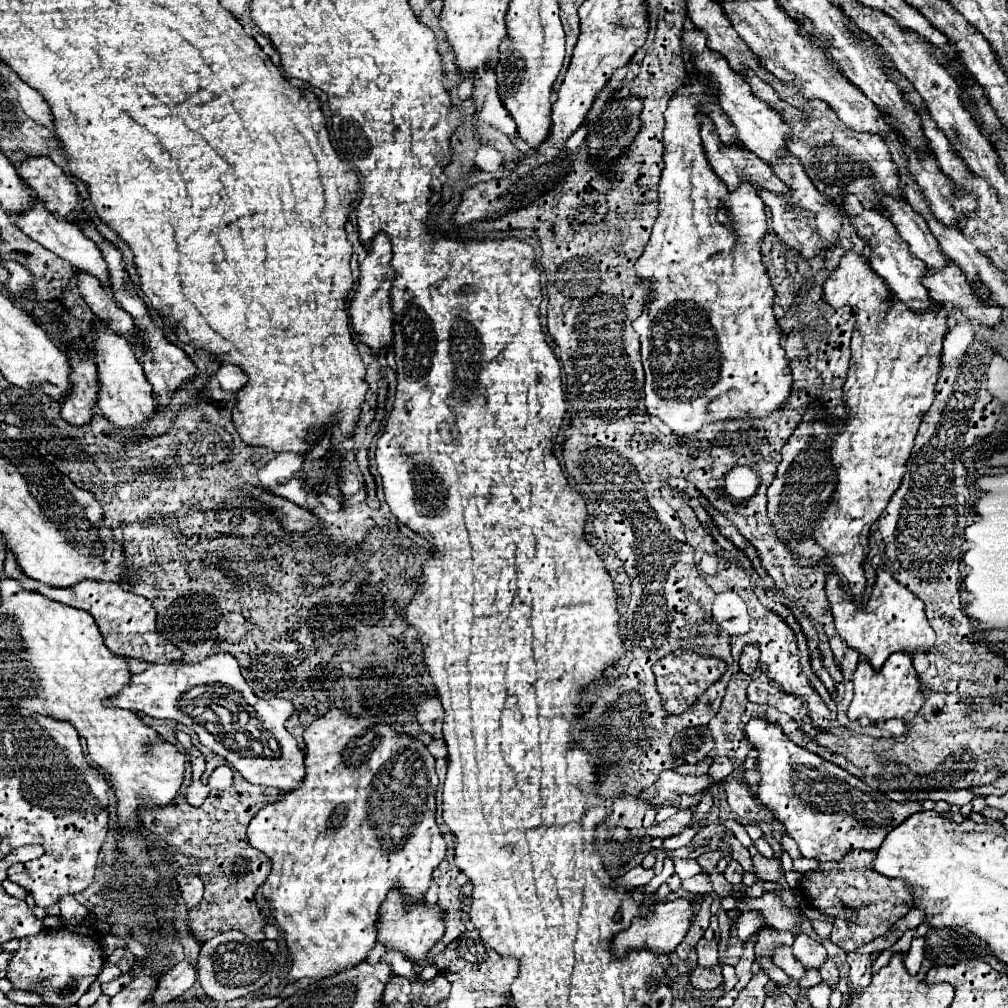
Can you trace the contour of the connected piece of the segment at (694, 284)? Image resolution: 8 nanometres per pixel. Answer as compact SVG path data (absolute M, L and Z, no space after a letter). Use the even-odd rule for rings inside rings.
M696 78L696 80L690 80L688 86L680 88L672 100L668 102L668 110L664 112L664 118L666 118L666 130L664 130L664 172L662 172L662 178L660 178L660 216L652 228L652 236L650 236L650 242L646 244L642 256L638 258L636 262L636 274L638 278L642 278L646 282L646 286L650 288L650 298L646 302L646 310L640 314L640 318L636 318L632 322L634 330L638 332L640 336L640 352L642 352L642 364L644 364L644 372L646 372L646 384L644 384L644 392L646 392L646 412L648 414L654 414L658 416L674 434L676 438L680 440L690 440L692 436L696 436L702 428L704 422L722 422L722 420L734 420L734 418L740 418L740 416L748 416L748 418L766 418L768 414L772 414L774 410L780 410L782 404L786 402L786 398L790 396L790 388L792 388L792 378L790 378L790 368L788 368L788 362L784 358L784 350L780 346L780 326L776 322L776 316L774 316L774 298L776 298L776 290L772 286L772 280L768 276L768 270L762 262L762 240L764 240L764 234L766 234L766 206L762 202L762 198L758 198L758 190L756 186L752 184L742 184L736 192L728 192L726 186L722 186L720 178L714 174L714 170L710 168L706 156L704 156L704 148L702 148L702 142L700 142L700 126L696 122L696 114L698 112L704 112L708 114L716 128L718 128L718 134L722 138L722 142L730 144L730 142L738 142L736 138L736 130L732 126L732 122L724 116L724 112L720 110L720 106L716 104L714 96L712 96L712 90L708 86L704 86L702 78ZM724 204L724 208L728 210L734 226L736 226L736 232L724 228L718 218L716 218L716 212L718 212L718 206Z

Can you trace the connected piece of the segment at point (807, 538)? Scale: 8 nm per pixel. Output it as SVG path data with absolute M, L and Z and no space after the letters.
M856 252L844 254L840 266L824 282L824 298L830 306L835 309L843 306L860 308L852 336L850 368L842 386L846 418L842 418L840 424L834 420L820 420L828 418L826 408L822 408L820 402L812 402L808 406L802 422L782 448L782 462L778 464L776 478L768 488L766 506L776 538L790 548L796 564L802 568L816 568L822 560L826 560L834 572L840 572L848 580L848 590L856 602L862 602L862 594L866 590L862 562L868 550L870 526L880 518L892 494L898 490L920 418L934 402L934 384L940 374L940 352L946 330L946 312L940 304L936 304L938 310L914 314L902 302L898 302L898 306L888 306L888 292L890 290L884 278L880 278L870 268L868 260Z

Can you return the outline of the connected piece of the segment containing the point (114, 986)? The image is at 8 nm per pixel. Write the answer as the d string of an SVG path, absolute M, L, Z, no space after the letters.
M128 974L122 975L119 978L113 980L112 982L102 984L102 993L110 997L115 996L122 988L128 985L134 978L130 977Z

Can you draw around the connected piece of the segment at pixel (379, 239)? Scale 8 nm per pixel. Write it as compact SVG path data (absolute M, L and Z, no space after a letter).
M378 232L368 246L368 252L364 260L360 262L360 280L356 284L354 296L350 300L350 316L354 332L360 334L360 342L370 346L374 352L384 352L388 346L392 346L392 310L390 310L390 284L394 278L394 270L390 266L392 246L386 234Z

